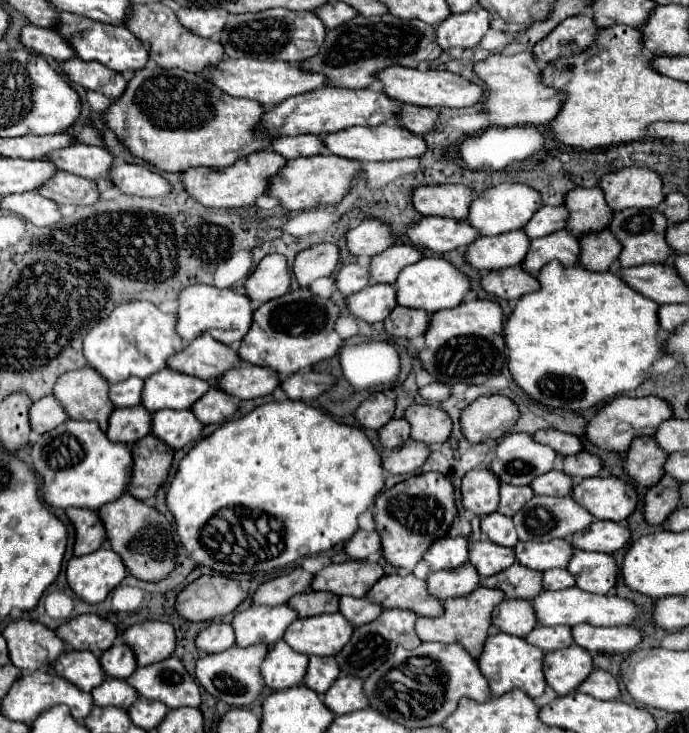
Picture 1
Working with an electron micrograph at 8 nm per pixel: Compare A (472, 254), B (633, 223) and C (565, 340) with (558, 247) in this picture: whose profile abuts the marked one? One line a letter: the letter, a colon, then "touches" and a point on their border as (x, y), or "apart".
A: touches (527, 252)
B: apart
C: touches (559, 262)

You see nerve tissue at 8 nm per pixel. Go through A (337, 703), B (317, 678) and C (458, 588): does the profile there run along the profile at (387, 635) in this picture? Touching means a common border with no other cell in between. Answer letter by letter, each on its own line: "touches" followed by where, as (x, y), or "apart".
A: touches (353, 676)
B: touches (338, 664)
C: apart

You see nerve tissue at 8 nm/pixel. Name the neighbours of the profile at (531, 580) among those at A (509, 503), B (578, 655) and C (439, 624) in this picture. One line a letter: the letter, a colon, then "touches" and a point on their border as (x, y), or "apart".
A: apart
B: apart
C: touches (495, 588)

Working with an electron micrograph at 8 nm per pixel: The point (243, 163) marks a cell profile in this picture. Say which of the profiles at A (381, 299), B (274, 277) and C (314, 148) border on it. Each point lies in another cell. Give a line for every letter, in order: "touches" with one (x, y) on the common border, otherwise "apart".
A: apart
B: apart
C: touches (278, 153)

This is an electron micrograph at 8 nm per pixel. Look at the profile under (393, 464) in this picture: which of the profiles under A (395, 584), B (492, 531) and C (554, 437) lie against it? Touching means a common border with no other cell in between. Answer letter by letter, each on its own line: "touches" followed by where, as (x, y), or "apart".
A: apart
B: apart
C: apart

